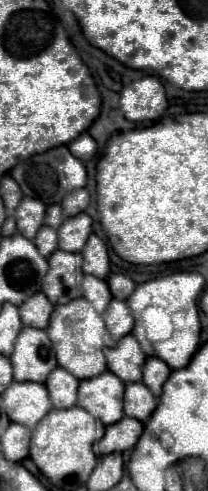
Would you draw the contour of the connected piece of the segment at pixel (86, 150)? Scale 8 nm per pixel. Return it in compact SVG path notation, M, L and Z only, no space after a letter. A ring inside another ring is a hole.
M84 131L84 135L80 135L80 139L74 139L70 145L68 145L70 153L76 155L78 159L83 161L91 160L97 153L97 144L90 133Z

